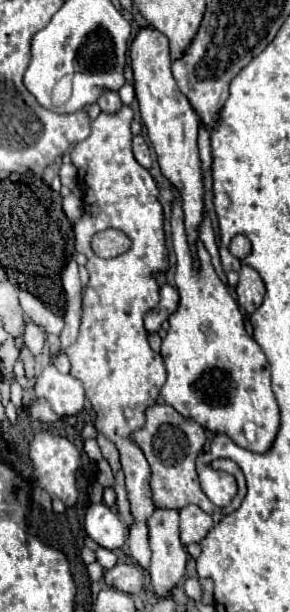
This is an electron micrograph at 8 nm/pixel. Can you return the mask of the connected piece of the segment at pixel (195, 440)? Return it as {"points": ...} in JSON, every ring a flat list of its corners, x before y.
{"points":[[155,404,155,406,149,406,145,410,145,424,141,430,133,432,131,434,131,440,143,450,149,466,151,466,151,480,149,480,149,486,151,486,151,498,153,498,153,504,155,508,173,508,173,510,181,510,185,508,187,504,195,504,199,506,203,512,207,514,213,514,213,512,223,512,223,514,231,514,239,508,239,504,243,502,243,496,247,492,247,486,245,486,245,476,241,472,241,468,233,462,233,460,215,460,215,470,223,470,223,472,229,472,235,476,237,480,237,486,239,486,239,496,233,498,233,504,225,506,225,508,219,508,215,506,207,496,205,492,201,490,199,486,199,476,197,476,197,468,195,468,195,460,197,456,203,452,203,446,205,446,205,430,195,424,193,420,187,420,183,418,179,412,175,412,171,406,167,404]]}

